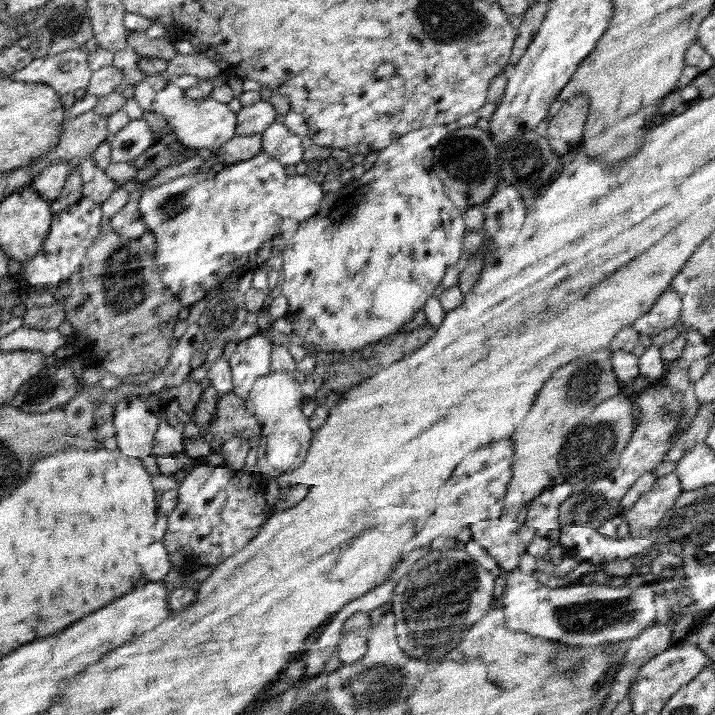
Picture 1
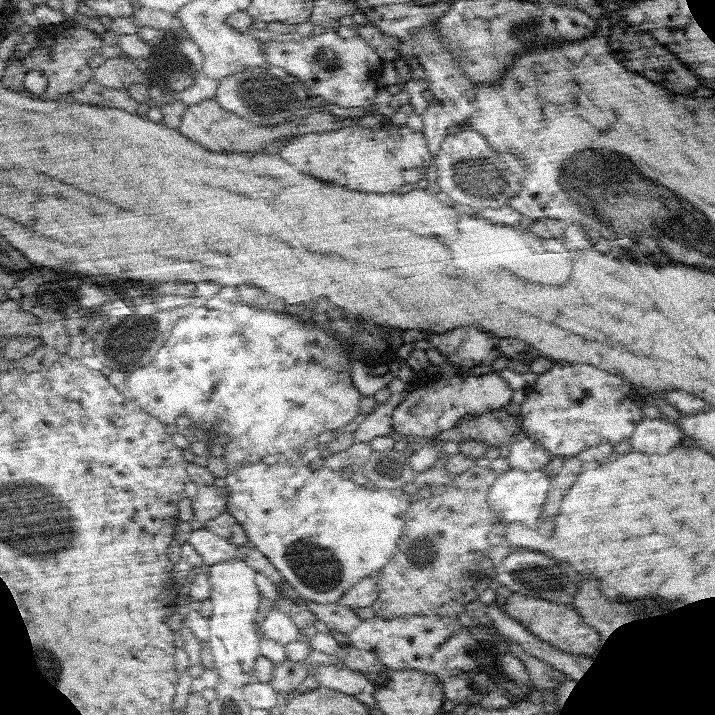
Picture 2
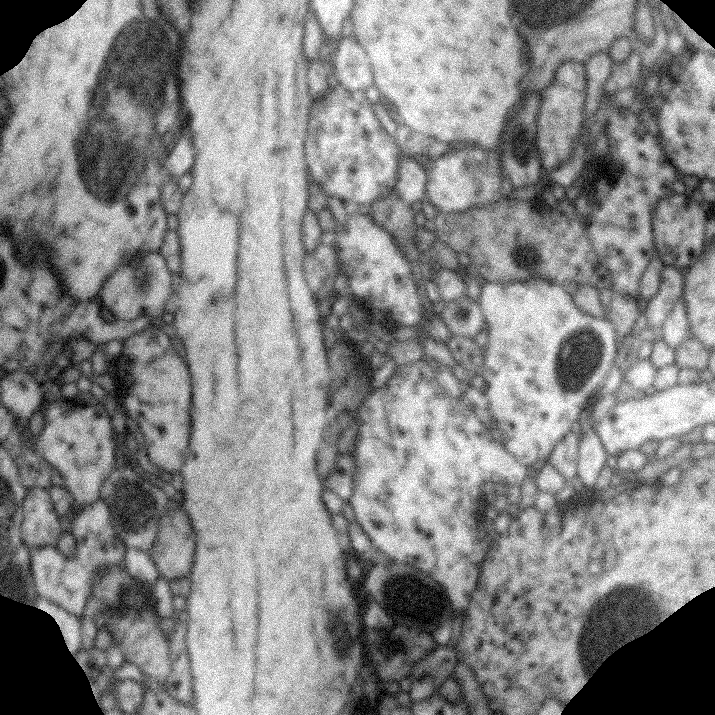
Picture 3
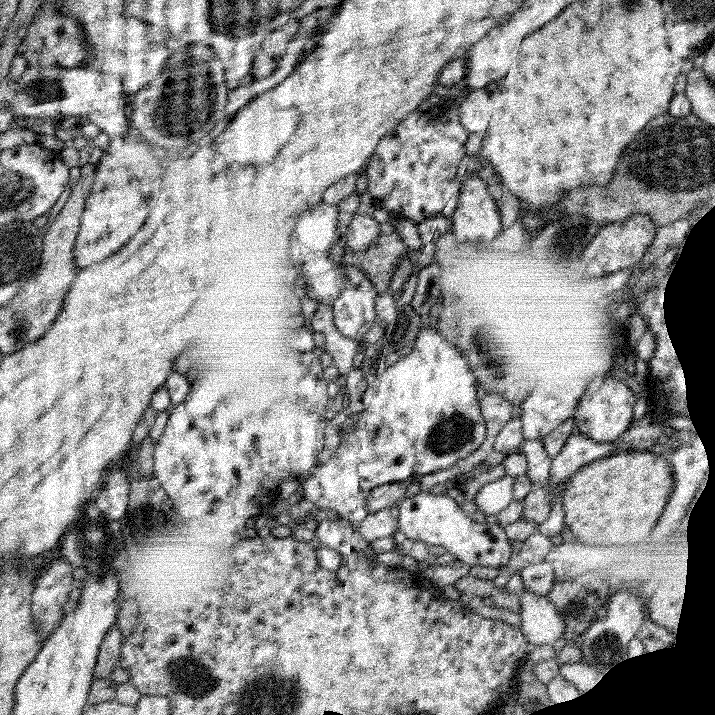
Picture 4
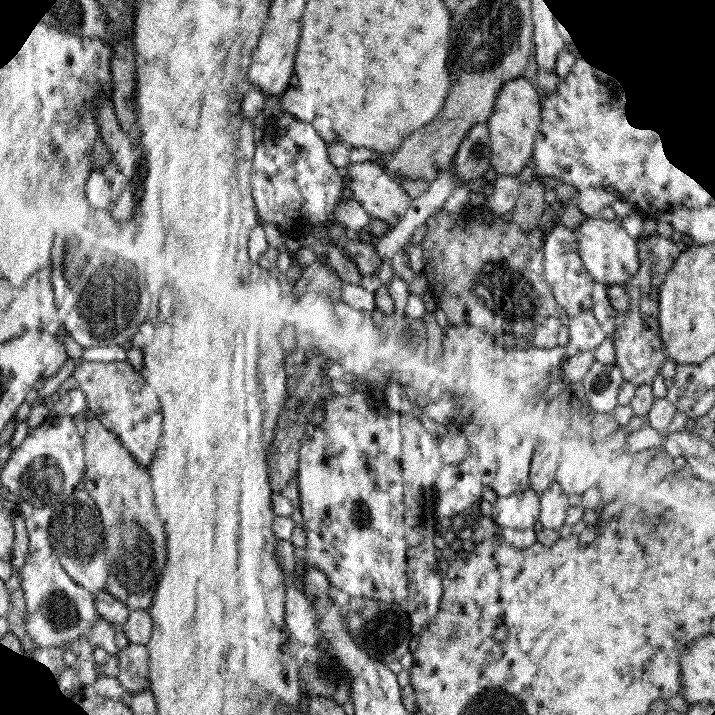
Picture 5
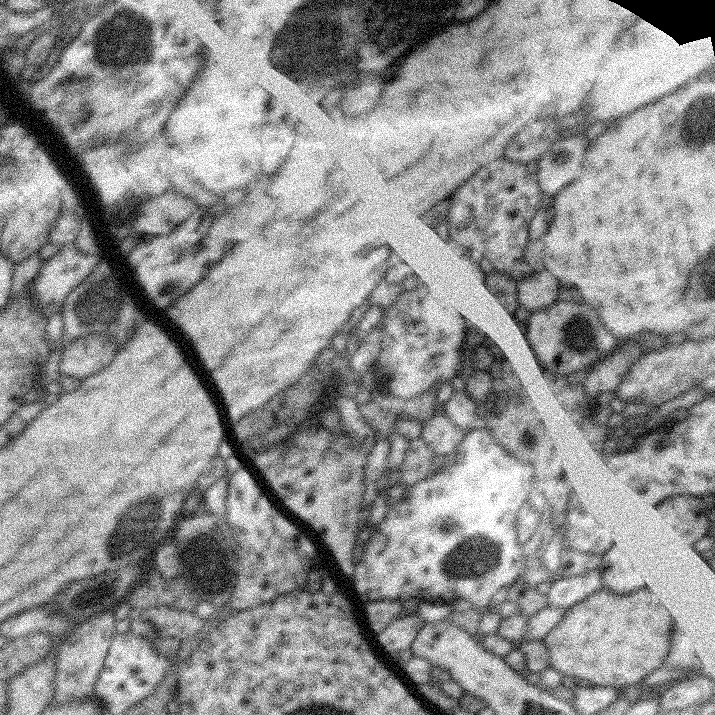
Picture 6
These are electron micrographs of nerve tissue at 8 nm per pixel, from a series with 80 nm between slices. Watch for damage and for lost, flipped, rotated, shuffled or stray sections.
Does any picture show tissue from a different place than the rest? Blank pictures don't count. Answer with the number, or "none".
none

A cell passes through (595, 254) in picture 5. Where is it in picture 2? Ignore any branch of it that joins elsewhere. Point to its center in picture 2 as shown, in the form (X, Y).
(409, 698)

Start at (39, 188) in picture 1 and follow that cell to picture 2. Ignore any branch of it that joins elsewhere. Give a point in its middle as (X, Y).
(360, 686)

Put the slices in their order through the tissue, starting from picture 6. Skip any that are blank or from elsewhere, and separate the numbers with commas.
6, 3, 2, 4, 1, 5

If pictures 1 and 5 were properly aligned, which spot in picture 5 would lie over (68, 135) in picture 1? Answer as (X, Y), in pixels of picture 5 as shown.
(647, 347)

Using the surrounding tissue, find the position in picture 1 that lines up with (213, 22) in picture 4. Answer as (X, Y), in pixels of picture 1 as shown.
(405, 671)

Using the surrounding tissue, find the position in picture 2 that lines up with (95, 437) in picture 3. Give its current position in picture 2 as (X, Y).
(338, 85)

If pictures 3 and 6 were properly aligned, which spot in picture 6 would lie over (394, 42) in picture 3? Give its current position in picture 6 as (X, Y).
(599, 184)

